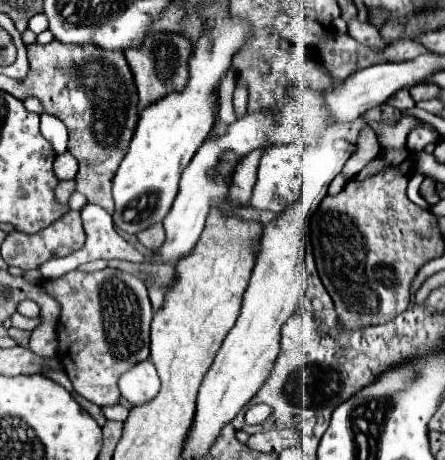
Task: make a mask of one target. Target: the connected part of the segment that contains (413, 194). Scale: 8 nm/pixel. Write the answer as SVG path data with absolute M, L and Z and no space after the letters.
M415 173L413 175L413 177L409 180L407 186L407 196L416 205L420 206L423 209L428 209L429 204L422 198L419 192L420 185L424 178L425 176L419 173Z

